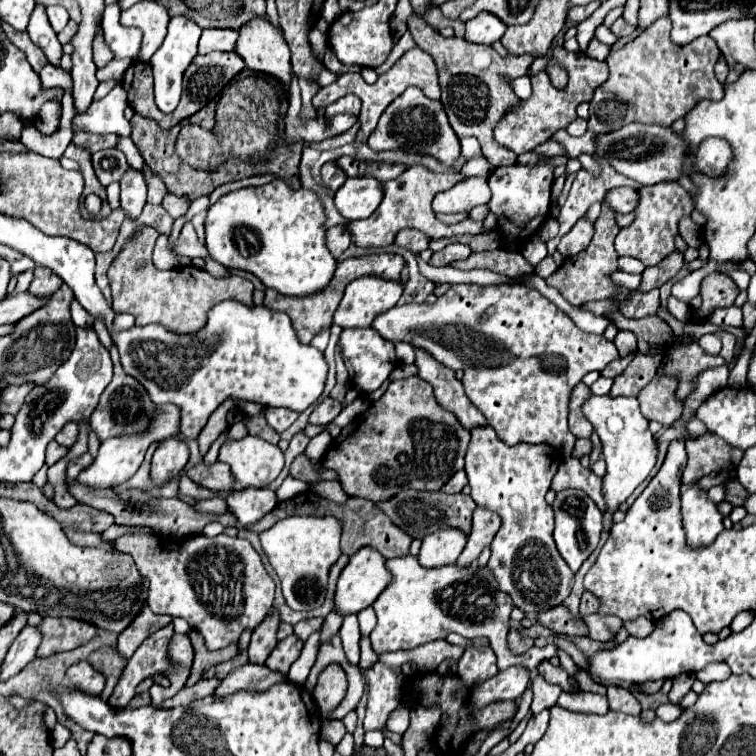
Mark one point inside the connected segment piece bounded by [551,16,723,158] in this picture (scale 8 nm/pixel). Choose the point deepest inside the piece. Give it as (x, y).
(651, 79)

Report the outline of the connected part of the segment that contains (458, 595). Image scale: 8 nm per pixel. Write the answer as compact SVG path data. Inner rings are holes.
M401 556L387 560L387 568L393 574L393 584L373 604L377 626L373 628L369 638L375 654L413 650L421 644L445 638L449 632L455 632L465 638L487 638L497 656L499 670L519 664L535 670L539 662L555 656L557 646L553 642L549 642L545 648L533 646L521 656L515 656L509 650L507 632L513 602L509 594L499 590L499 582L487 566L473 562L467 568L449 564L429 570L423 568L415 556Z

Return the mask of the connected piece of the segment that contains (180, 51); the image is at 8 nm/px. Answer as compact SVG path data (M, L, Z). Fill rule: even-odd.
M175 16L169 22L169 30L167 30L167 36L165 36L161 48L151 58L151 68L153 68L153 78L155 78L155 104L165 114L173 112L179 104L183 72L187 70L191 60L197 56L199 36L201 36L201 28L195 22L191 22L189 18L183 18L183 16Z

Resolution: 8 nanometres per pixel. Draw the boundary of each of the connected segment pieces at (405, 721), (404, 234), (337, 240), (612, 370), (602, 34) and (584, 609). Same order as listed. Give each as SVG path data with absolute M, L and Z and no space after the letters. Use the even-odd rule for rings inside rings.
M399 706L395 708L391 714L389 714L389 720L387 720L387 730L389 732L397 732L397 734L403 734L409 726L409 708L405 706Z
M405 228L405 230L401 230L397 234L395 244L403 246L403 248L407 248L411 252L423 252L423 250L429 248L429 240L431 238L427 238L427 234L419 232L419 230L413 230L413 228Z
M333 226L327 230L327 248L335 258L339 258L339 254L349 244L351 244L351 234L349 230L345 230L345 226Z
M630 354L625 358L614 360L600 372L601 376L607 378L614 378L618 376L629 365L629 362L633 360L633 356L635 356L635 354Z
M601 24L601 26L597 28L595 36L597 36L597 40L601 40L601 42L607 44L607 46L613 46L613 44L619 40L619 36L615 36L615 34L605 26L605 24Z
M585 592L585 594L581 596L579 612L581 612L581 616L587 616L587 614L593 614L593 612L597 612L597 606L599 606L597 598L595 598L595 596L591 596L589 592Z

